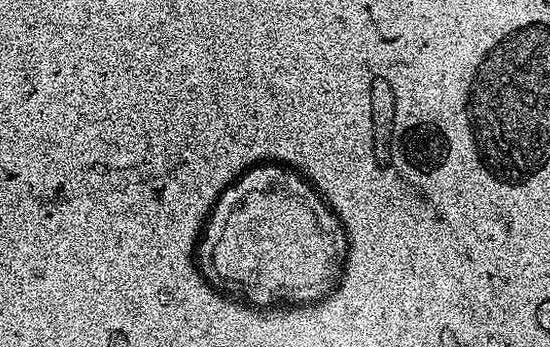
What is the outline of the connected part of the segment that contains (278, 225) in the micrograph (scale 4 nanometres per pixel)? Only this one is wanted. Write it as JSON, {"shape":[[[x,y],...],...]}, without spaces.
{"shape":[[[266,161],[244,171],[221,192],[203,224],[195,262],[214,287],[230,287],[238,291],[233,293],[244,302],[258,309],[273,309],[278,305],[304,305],[324,299],[341,278],[346,250],[343,225],[316,187],[300,171]]]}

